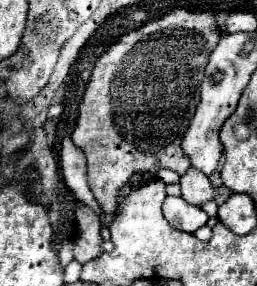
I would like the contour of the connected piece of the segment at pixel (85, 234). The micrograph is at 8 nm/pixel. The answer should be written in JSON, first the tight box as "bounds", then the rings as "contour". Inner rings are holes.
{"bounds":[74,205,102,265],"contour":[[[78,205],[76,209],[76,223],[78,223],[78,237],[74,241],[74,259],[82,265],[100,257],[102,249],[102,235],[100,235],[100,219],[88,205]]]}

